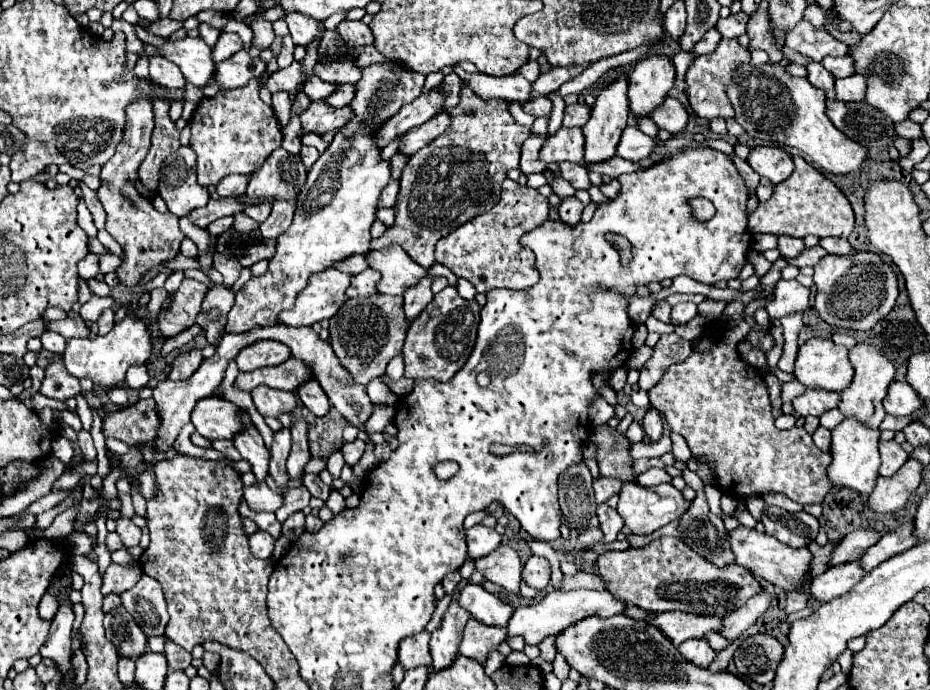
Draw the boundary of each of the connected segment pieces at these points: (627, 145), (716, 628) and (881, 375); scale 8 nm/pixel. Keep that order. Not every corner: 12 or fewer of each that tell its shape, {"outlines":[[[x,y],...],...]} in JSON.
{"outlines":[[[626,126],[618,156],[640,162],[652,154],[658,138]],[[662,612],[648,622],[674,646],[720,632],[722,618]],[[860,342],[848,356],[854,380],[842,392],[844,416],[878,428],[896,368]]]}

